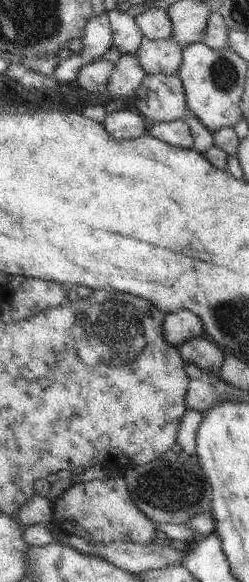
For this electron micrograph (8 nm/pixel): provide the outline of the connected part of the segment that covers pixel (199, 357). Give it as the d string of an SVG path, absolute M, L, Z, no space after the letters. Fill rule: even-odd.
M207 336L186 342L179 352L184 362L196 364L201 370L208 370L216 375L220 374L226 356L226 351Z

